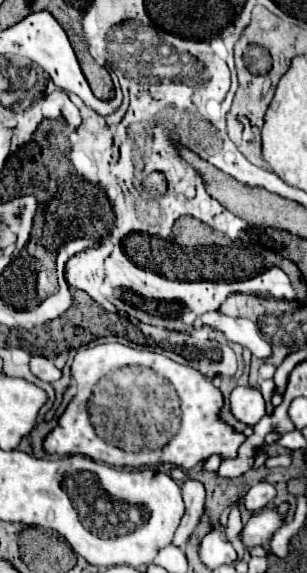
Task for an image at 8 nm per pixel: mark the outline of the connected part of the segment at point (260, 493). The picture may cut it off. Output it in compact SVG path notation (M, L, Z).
M258 482L258 484L254 484L254 486L248 490L248 494L244 496L244 502L242 502L242 504L244 504L244 508L246 508L248 512L256 514L256 512L264 510L266 504L268 504L274 496L276 496L276 490L274 490L272 484L268 484L268 482Z

